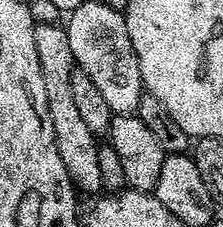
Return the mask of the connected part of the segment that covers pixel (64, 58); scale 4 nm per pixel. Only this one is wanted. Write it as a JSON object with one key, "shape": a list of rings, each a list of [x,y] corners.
{"shape":[[[35,23],[34,36],[36,37],[36,57],[40,57],[40,73],[44,73],[44,93],[48,93],[48,113],[52,117],[52,125],[56,133],[56,149],[60,149],[60,157],[68,169],[70,179],[79,192],[87,191],[90,197],[97,196],[102,191],[102,178],[100,177],[100,157],[98,149],[99,140],[87,129],[79,111],[76,110],[74,98],[72,98],[72,73],[76,69],[72,48],[68,46],[68,33],[65,26],[58,23]]]}

